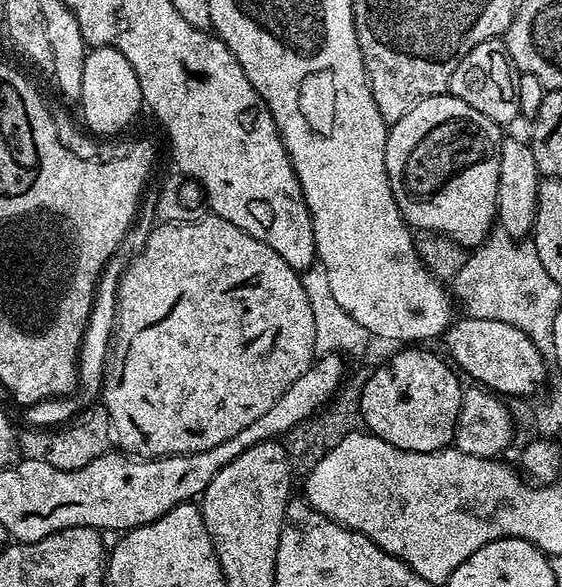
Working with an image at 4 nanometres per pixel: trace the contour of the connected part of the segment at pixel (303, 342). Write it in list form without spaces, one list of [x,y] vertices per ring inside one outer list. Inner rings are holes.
[[[212,214],[188,222],[161,222],[154,227],[147,242],[128,261],[125,273],[120,273],[117,282],[117,322],[109,350],[109,362],[100,399],[109,411],[109,423],[115,440],[122,444],[128,455],[134,458],[156,458],[158,456],[186,456],[189,452],[211,450],[219,442],[227,442],[231,434],[239,434],[255,418],[271,410],[279,398],[313,365],[315,346],[315,318],[311,315],[311,302],[307,302],[307,290],[303,290],[298,269],[287,266],[283,258],[271,246],[259,242],[239,226]]]

